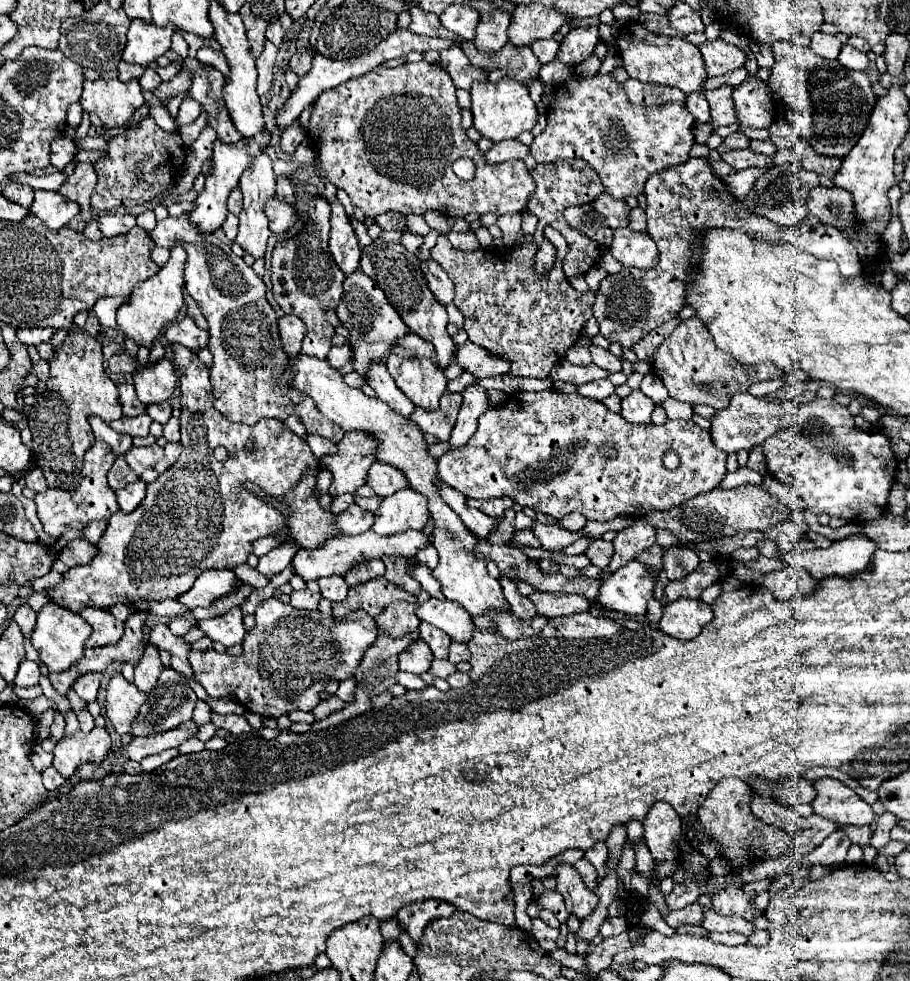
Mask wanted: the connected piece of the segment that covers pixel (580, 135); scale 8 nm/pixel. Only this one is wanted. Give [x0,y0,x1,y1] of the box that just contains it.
[531,74,695,198]

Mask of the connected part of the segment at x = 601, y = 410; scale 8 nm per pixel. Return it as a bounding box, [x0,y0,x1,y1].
[437,388,727,522]

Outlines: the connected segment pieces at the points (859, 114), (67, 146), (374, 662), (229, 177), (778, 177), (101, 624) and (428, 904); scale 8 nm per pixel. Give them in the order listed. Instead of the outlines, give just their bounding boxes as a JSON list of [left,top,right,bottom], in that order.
[[769,40,875,156],[51,136,75,170],[311,630,421,730],[189,132,269,234],[741,164,819,226],[79,608,123,646],[397,900,455,944]]

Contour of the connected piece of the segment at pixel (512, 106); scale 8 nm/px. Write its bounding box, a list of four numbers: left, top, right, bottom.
[471,76,537,142]

